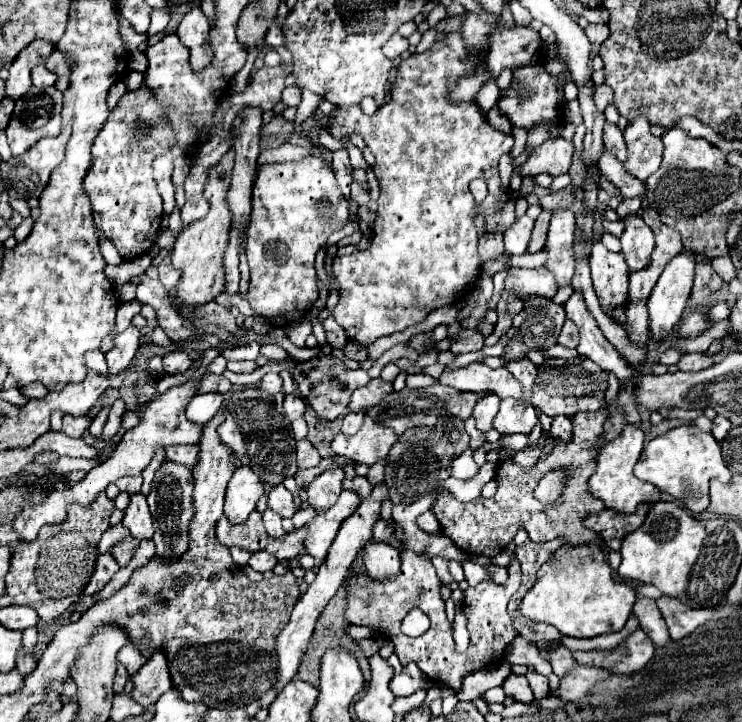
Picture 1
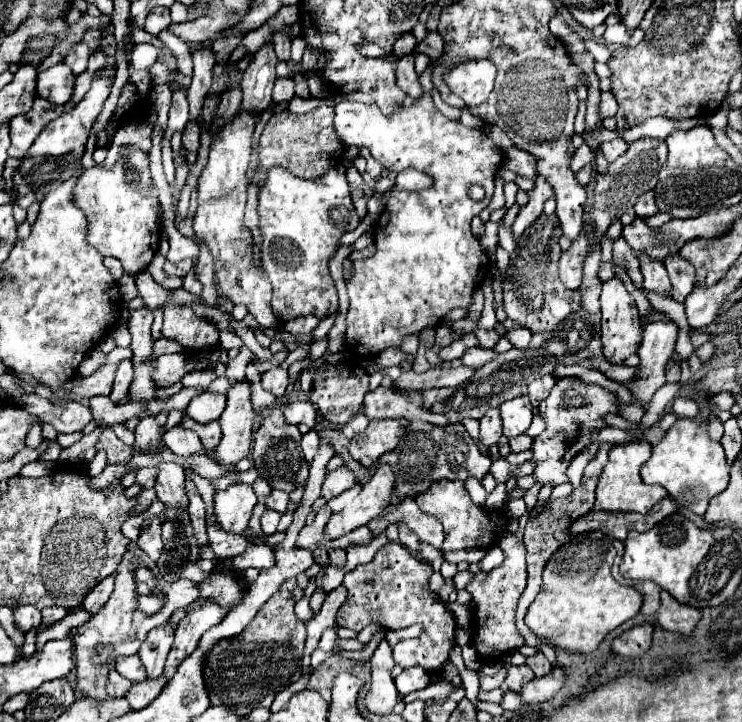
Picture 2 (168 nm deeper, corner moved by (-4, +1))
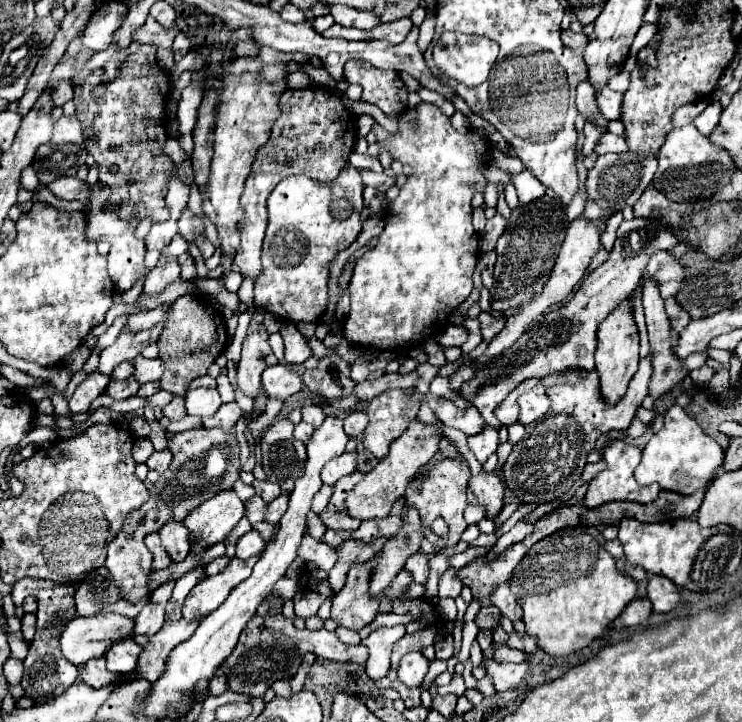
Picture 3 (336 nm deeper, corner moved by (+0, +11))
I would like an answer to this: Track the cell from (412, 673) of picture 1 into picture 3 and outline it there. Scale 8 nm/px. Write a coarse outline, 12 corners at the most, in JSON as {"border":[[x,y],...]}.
{"border":[[407,653],[397,675],[407,687],[419,687],[429,661],[421,653]]}

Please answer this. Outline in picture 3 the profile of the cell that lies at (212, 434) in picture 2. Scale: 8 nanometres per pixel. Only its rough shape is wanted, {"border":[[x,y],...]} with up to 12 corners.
{"border":[[235,401],[223,403],[203,427],[233,429],[243,411]]}

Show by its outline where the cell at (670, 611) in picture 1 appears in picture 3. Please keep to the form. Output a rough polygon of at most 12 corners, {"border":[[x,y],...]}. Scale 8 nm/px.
{"border":[[653,575],[647,597],[655,613],[671,611],[677,587],[663,575]]}

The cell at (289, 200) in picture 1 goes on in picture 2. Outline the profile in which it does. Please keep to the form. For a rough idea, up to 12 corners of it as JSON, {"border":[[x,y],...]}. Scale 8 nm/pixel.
{"border":[[271,167],[261,265],[279,321],[327,317],[327,261],[359,225],[345,167]]}

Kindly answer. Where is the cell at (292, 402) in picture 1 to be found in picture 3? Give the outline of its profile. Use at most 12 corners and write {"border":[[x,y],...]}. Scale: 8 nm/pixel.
{"border":[[303,405],[303,421],[317,429],[325,413],[319,405]]}

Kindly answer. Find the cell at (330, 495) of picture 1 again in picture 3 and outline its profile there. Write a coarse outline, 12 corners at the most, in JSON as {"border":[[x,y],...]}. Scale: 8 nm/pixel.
{"border":[[357,451],[343,453],[323,467],[321,479],[335,485],[357,469]]}

